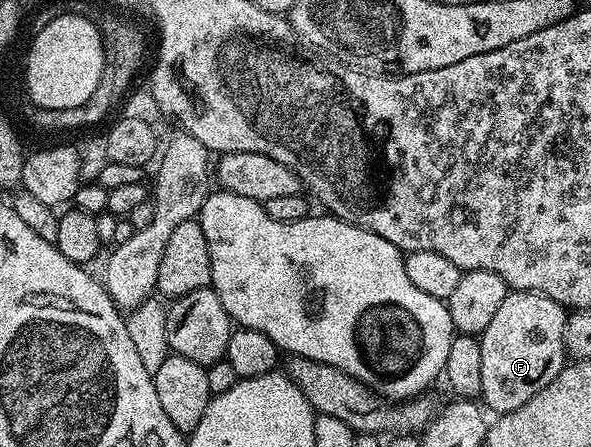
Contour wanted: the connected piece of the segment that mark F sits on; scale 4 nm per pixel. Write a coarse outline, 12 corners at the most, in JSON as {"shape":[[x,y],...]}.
{"shape":[[508,292],[479,337],[481,401],[517,411],[562,371],[568,310]]}

